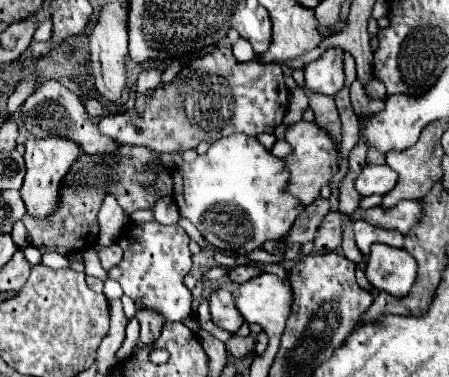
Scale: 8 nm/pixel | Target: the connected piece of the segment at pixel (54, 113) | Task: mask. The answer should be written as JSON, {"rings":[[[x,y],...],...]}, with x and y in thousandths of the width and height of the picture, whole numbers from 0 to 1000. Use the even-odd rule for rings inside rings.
{"rings":[[[105,210],[47,279],[47,326],[73,363],[167,363],[167,379],[176,379],[180,395],[198,411],[207,411],[207,406],[238,411],[238,406],[252,406],[265,390],[261,374],[247,374],[243,363],[220,358],[216,332],[207,332],[198,321],[198,305],[189,300],[180,263],[122,210]]]}

